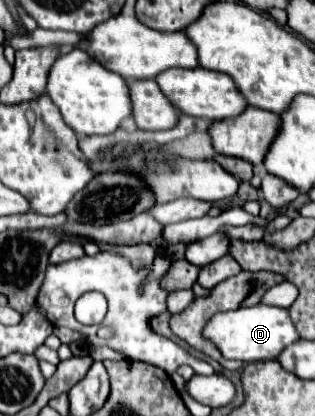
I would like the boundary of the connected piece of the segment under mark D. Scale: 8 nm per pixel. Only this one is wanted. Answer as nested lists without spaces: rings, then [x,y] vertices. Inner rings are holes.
[[[258,304],[250,308],[238,308],[232,312],[214,314],[204,326],[204,338],[210,340],[226,360],[258,362],[258,360],[276,358],[276,354],[280,354],[284,346],[296,342],[298,334],[284,308]]]

